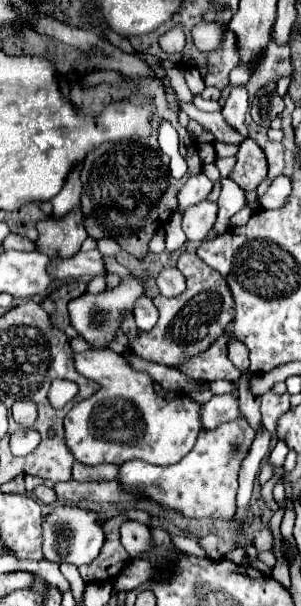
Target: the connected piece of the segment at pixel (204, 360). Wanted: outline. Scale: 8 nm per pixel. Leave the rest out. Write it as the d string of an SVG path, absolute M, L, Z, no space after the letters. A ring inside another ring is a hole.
M221 335L207 351L197 353L177 369L193 381L203 381L203 383L211 383L217 379L237 381L241 373L227 357L227 341L229 335Z

